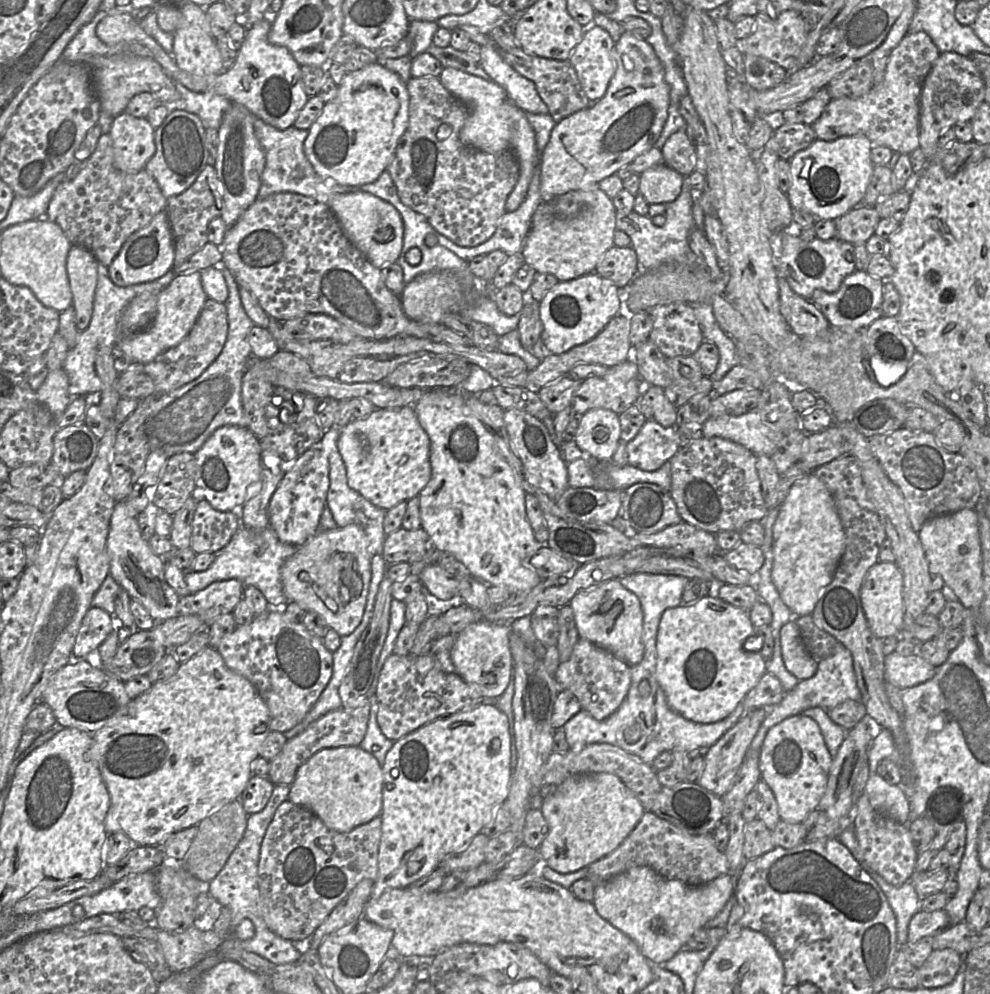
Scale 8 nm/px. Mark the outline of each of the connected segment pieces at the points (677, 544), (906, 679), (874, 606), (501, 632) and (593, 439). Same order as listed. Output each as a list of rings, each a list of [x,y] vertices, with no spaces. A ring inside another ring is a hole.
[[[684,521],[656,533],[637,533],[632,539],[639,543],[638,547],[650,545],[658,548],[685,548],[699,557],[720,552],[715,534]]]
[[[896,651],[885,656],[884,677],[886,682],[906,689],[930,680],[936,673],[936,667],[918,653],[908,656]]]
[[[878,561],[870,567],[861,588],[861,604],[872,633],[879,638],[900,635],[904,626],[903,574],[895,562]]]
[[[481,620],[467,626],[456,635],[451,660],[456,672],[485,698],[498,698],[512,677],[512,655],[509,646],[511,628],[505,623]]]
[[[596,408],[585,412],[575,433],[575,442],[592,462],[611,461],[620,439],[619,415]]]

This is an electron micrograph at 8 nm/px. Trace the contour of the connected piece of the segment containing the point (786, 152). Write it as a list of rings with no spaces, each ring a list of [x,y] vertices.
[[[783,123],[774,136],[777,140],[777,152],[780,158],[791,160],[796,153],[808,148],[817,135],[811,125],[805,123]]]

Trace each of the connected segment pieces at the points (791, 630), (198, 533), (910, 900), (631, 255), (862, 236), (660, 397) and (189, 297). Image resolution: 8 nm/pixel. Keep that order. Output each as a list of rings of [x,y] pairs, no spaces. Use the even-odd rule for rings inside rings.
[[[795,618],[782,626],[780,645],[787,670],[799,681],[811,678],[816,673],[818,660],[807,650]]]
[[[199,497],[192,521],[190,547],[196,554],[217,554],[230,542],[239,527],[238,512],[218,511]]]
[[[869,873],[885,894],[895,914],[898,945],[904,945],[907,942],[909,922],[913,915],[921,910],[922,898],[918,896],[910,880],[894,886],[878,873]]]
[[[612,246],[599,259],[595,272],[618,288],[627,286],[638,274],[638,260],[631,246]]]
[[[856,206],[836,221],[837,239],[853,245],[866,244],[875,234],[881,217],[874,206]]]
[[[650,385],[635,404],[647,420],[655,421],[664,427],[674,426],[677,408],[667,399],[664,389]]]
[[[200,271],[175,275],[168,286],[158,294],[157,311],[151,325],[137,334],[119,339],[116,344],[116,357],[123,356],[131,363],[146,364],[178,345],[193,328],[207,299]]]

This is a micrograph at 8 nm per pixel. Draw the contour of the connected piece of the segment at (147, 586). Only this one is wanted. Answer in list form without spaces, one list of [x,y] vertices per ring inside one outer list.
[[[124,501],[116,502],[106,543],[110,558],[109,574],[127,591],[131,600],[140,602],[156,622],[163,622],[179,615],[180,596],[165,580],[165,557],[154,554],[149,542],[142,537],[136,518],[127,514]]]

